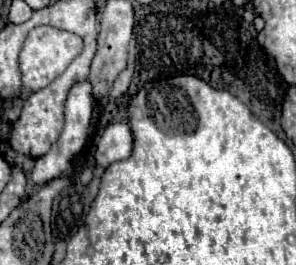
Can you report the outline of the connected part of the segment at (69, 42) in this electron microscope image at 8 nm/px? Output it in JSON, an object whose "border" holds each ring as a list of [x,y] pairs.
{"border":[[[52,26],[34,28],[28,34],[24,48],[20,52],[20,70],[22,70],[22,82],[24,82],[22,98],[34,90],[48,86],[56,76],[60,76],[66,70],[66,66],[80,54],[80,50],[82,50],[82,42],[76,34],[70,34]]]}

